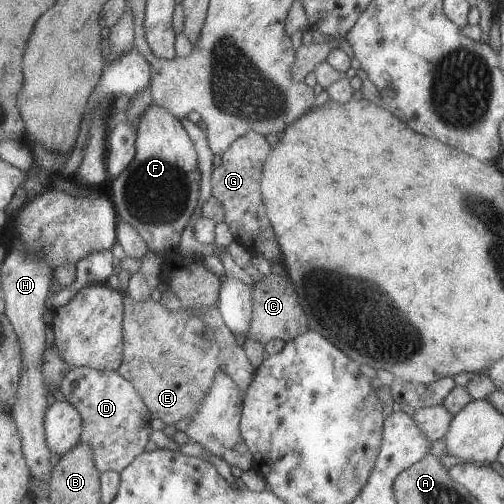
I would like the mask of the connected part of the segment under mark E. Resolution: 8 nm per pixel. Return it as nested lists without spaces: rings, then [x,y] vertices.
[[[126,293],[122,296],[122,304],[122,362],[116,372],[139,392],[152,419],[175,425],[181,418],[194,414],[211,387],[215,370],[223,364],[221,348],[212,336],[205,338],[203,330],[206,326],[202,320],[182,309],[168,312],[151,298],[137,303]]]

